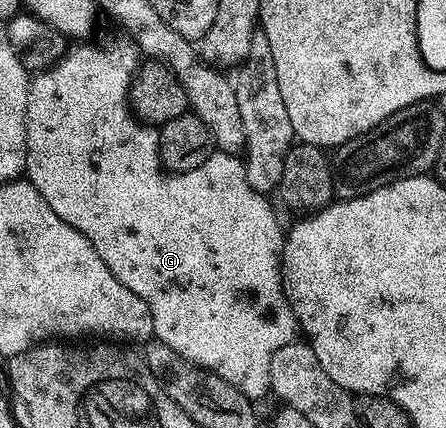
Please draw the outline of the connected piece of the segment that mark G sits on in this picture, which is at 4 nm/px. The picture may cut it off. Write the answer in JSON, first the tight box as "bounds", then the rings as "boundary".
{"bounds":[25,45,297,401],"boundary":[[[75,45],[75,48],[68,53],[67,57],[60,61],[56,67],[51,67],[48,71],[43,71],[39,76],[30,80],[27,89],[27,165],[25,168],[26,178],[41,193],[41,197],[45,197],[45,201],[49,205],[49,209],[53,209],[53,213],[57,213],[59,217],[69,225],[73,225],[86,239],[93,245],[93,249],[97,249],[97,253],[101,257],[101,261],[105,261],[105,265],[109,265],[109,269],[113,273],[113,277],[117,277],[117,281],[121,281],[121,285],[125,285],[129,289],[133,289],[133,293],[137,293],[137,297],[141,297],[141,301],[145,301],[145,305],[149,305],[151,316],[153,317],[153,325],[155,326],[154,338],[160,343],[169,345],[169,349],[173,349],[183,359],[188,359],[196,367],[202,367],[204,372],[221,377],[225,381],[229,381],[229,385],[233,385],[243,394],[246,399],[252,401],[260,401],[271,391],[271,378],[269,377],[269,365],[273,365],[273,357],[277,353],[277,349],[281,349],[285,345],[296,342],[297,324],[295,322],[295,314],[291,308],[291,302],[287,300],[287,295],[283,291],[283,269],[281,266],[281,256],[283,254],[283,240],[285,238],[284,228],[279,228],[279,219],[275,216],[275,211],[271,208],[271,203],[266,194],[261,191],[255,191],[253,185],[249,185],[247,180],[247,169],[244,160],[238,154],[227,154],[224,151],[216,150],[205,161],[201,161],[201,165],[197,165],[197,169],[189,169],[188,171],[180,171],[178,173],[165,173],[164,168],[159,162],[159,132],[156,128],[148,127],[147,124],[139,122],[135,118],[129,106],[129,92],[132,90],[131,78],[135,75],[135,55],[134,50],[131,51],[106,51],[103,47],[79,47],[83,45]]]}

